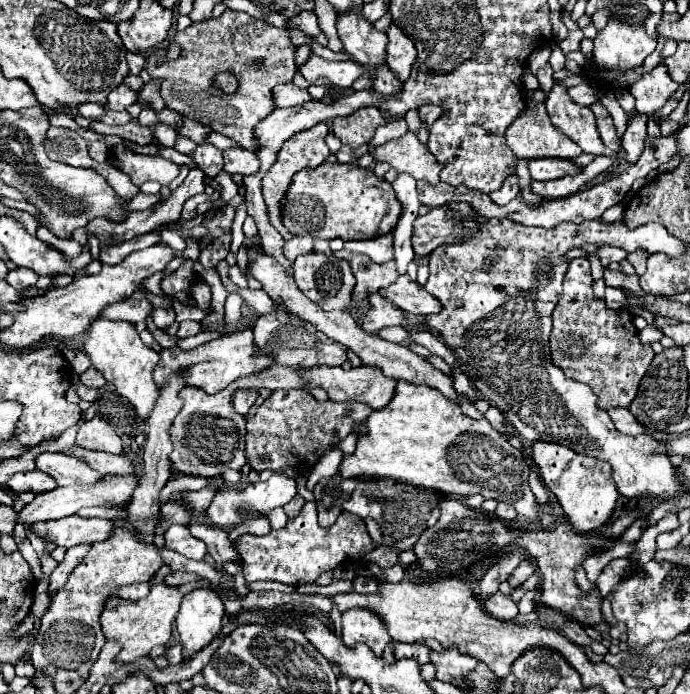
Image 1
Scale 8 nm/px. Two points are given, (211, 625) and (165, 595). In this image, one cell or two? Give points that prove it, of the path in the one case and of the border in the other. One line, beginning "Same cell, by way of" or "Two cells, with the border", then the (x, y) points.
Two cells, with the border (174, 626), (174, 621), (176, 620), (177, 614), (179, 613), (181, 607), (181, 602), (189, 592), (203, 588), (215, 589), (216, 591), (218, 591)

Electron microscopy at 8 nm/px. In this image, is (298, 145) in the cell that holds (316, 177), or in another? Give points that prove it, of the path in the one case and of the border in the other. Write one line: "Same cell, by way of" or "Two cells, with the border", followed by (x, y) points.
Two cells, with the border (282, 220), (282, 203), (286, 198), (286, 191), (289, 191), (294, 175), (298, 174), (301, 170), (317, 168), (317, 166), (326, 163)

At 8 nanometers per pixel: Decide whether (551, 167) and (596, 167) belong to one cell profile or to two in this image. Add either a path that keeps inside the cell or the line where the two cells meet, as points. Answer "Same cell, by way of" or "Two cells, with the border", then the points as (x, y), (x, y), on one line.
Two cells, with the border (533, 181), (548, 182), (549, 180), (557, 180), (557, 178), (563, 178), (563, 176), (578, 174), (579, 172), (581, 172), (582, 167)

